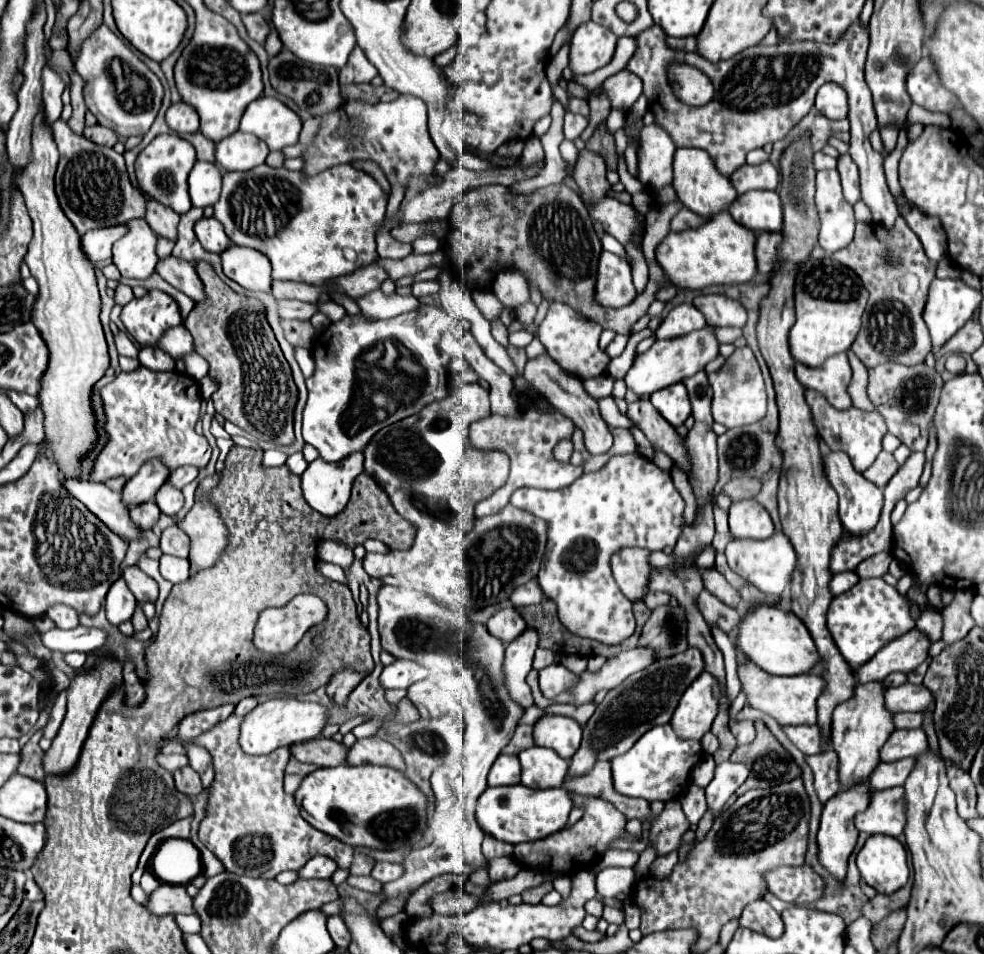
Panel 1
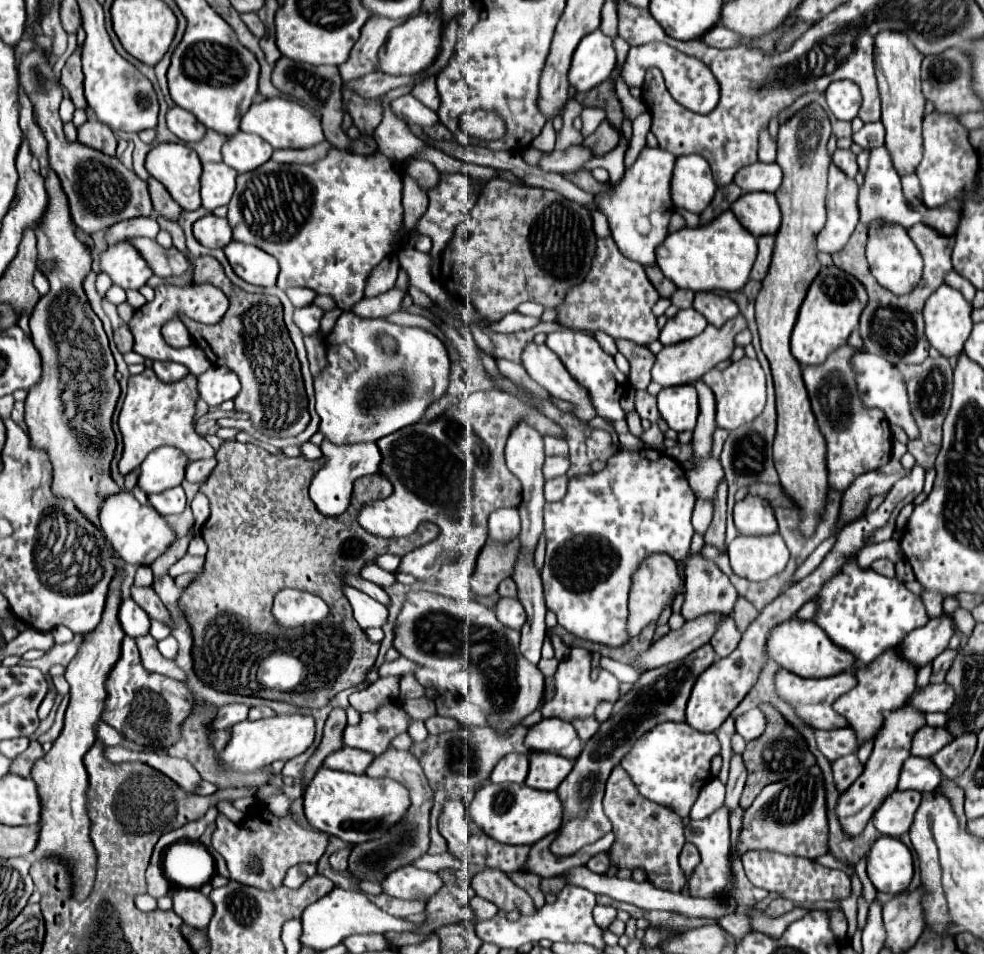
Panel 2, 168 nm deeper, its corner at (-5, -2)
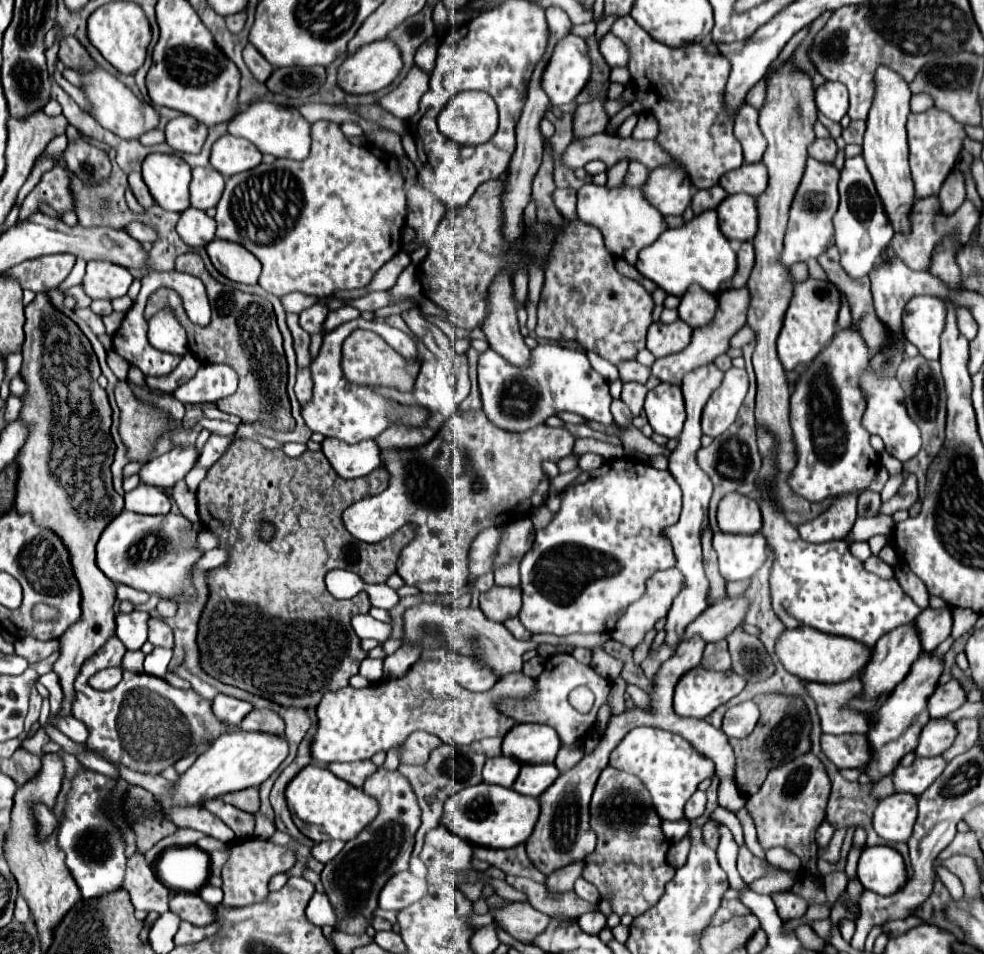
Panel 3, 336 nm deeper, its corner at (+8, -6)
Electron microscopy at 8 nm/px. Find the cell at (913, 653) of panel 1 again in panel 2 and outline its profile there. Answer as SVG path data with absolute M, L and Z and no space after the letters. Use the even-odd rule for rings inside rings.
M944 613L942 617L932 617L924 627L910 631L906 641L902 643L902 653L906 659L922 667L948 647L952 635L954 621L950 615Z

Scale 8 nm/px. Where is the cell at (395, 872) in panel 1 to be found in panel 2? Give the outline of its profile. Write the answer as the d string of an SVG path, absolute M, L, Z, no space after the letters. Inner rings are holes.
M414 865L396 869L382 883L386 895L406 901L428 901L434 893L438 893L440 887L442 879L438 877L438 873L424 871Z

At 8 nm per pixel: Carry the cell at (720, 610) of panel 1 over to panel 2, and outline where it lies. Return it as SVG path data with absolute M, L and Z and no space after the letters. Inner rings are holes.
M728 617L728 619L720 625L718 633L712 637L710 645L714 647L714 651L716 651L718 657L728 657L728 655L736 649L740 637L742 637L742 635L738 633L738 629L736 629L736 625L734 625L734 619Z

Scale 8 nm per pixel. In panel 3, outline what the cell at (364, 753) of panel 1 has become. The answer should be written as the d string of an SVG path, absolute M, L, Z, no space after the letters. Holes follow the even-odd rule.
M379 767L363 785L363 791L375 797L381 805L375 821L365 827L353 841L345 843L339 857L329 861L321 871L321 881L325 885L327 897L345 913L349 925L345 933L363 933L367 927L367 917L377 909L377 895L383 889L385 881L393 873L409 869L409 859L415 845L415 833L421 825L421 809L413 793L411 783L401 777L399 771L389 771Z

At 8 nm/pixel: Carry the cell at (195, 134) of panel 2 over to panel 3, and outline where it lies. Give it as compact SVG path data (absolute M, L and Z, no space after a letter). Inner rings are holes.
M181 115L167 123L165 137L167 137L167 143L175 151L199 153L205 143L205 137L207 137L207 127L193 121L193 117L189 117L189 115Z

